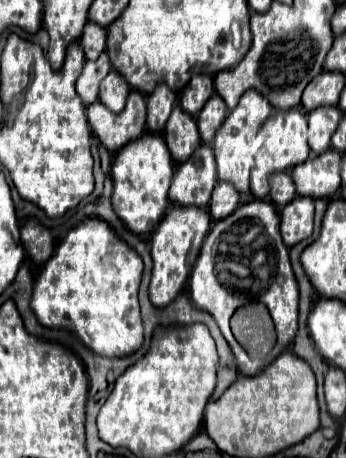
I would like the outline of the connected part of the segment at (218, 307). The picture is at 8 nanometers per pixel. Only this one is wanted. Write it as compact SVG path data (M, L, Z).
M252 200L246 204L240 204L230 216L216 220L202 244L200 256L196 260L196 266L190 276L190 298L196 304L196 308L210 312L224 338L228 340L236 364L242 374L258 374L264 366L268 366L272 360L252 360L244 352L244 348L238 346L232 330L230 330L230 316L240 304L262 300L274 320L278 342L272 352L282 352L290 346L294 334L296 334L296 322L298 322L298 282L290 264L290 254L286 244L280 240L278 232L280 214L276 206L270 200Z

